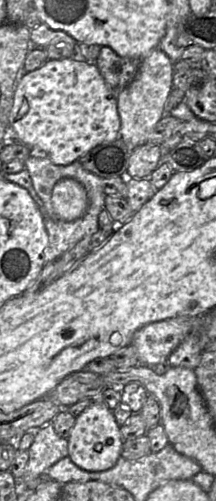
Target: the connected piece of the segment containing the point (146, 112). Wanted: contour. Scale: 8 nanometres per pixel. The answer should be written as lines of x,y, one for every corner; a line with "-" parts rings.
155,48
142,59
133,80
116,93
117,109
121,122
119,138
123,140
131,152
147,143
148,136
164,116
165,103
173,89
173,67
174,63
170,58
159,48

